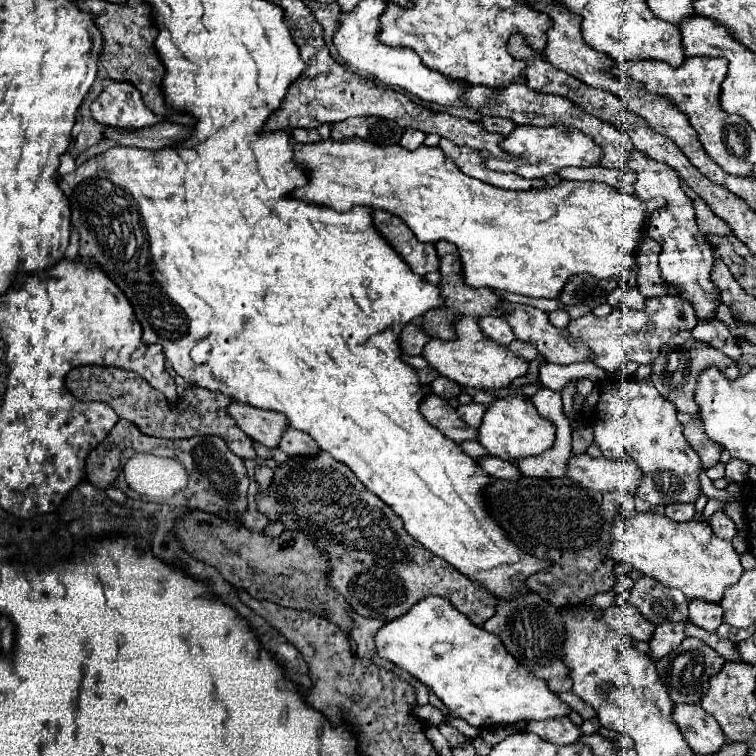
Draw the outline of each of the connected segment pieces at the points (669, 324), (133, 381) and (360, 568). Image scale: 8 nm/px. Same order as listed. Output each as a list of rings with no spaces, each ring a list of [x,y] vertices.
[[[655,296],[655,298],[647,298],[645,300],[645,308],[643,310],[627,310],[627,314],[623,314],[621,310],[613,310],[609,316],[599,318],[593,313],[573,319],[567,326],[567,332],[575,338],[581,340],[583,344],[587,344],[587,348],[593,354],[593,364],[603,368],[607,372],[607,376],[618,377],[622,375],[622,366],[625,362],[633,360],[637,364],[651,364],[657,356],[659,356],[659,348],[671,338],[675,336],[679,330],[691,330],[697,324],[697,316],[695,316],[695,308],[691,304],[687,304],[685,300],[677,298],[677,296]]]
[[[79,366],[73,368],[65,378],[67,390],[81,402],[105,402],[109,404],[115,414],[123,420],[133,422],[141,432],[147,432],[151,436],[163,436],[163,438],[191,438],[191,436],[221,436],[229,450],[233,450],[241,458],[257,458],[255,450],[251,446],[251,440],[237,428],[235,420],[227,414],[227,404],[231,402],[229,396],[211,392],[205,388],[189,388],[187,396],[181,398],[177,408],[171,408],[165,400],[165,396],[157,390],[153,390],[147,382],[143,382],[141,376],[129,370],[121,368],[105,368],[105,366]]]
[[[317,452],[315,456],[293,456],[283,462],[277,462],[269,488],[259,490],[257,494],[257,510],[265,514],[269,522],[279,520],[285,530],[299,530],[305,536],[311,536],[313,544],[319,546],[319,552],[327,558],[327,584],[335,592],[339,592],[359,616],[389,622],[409,612],[411,606],[425,596],[447,598],[477,626],[481,626],[495,612],[497,600],[491,592],[487,592],[487,588],[479,586],[477,582],[471,582],[455,566],[427,552],[427,548],[423,548],[405,532],[401,518],[379,496],[369,492],[343,462],[337,462],[327,452]]]

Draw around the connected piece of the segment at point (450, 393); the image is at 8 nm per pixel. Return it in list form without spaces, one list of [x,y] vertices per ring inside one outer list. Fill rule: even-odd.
[[[437,376],[429,386],[431,386],[431,390],[433,390],[439,398],[443,398],[443,400],[449,400],[449,398],[455,398],[457,394],[461,394],[461,386],[455,384],[453,380],[443,378],[443,376]]]

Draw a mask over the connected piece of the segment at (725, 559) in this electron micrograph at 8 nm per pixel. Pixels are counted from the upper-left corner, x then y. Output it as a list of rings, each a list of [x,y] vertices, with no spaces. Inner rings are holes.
[[[637,512],[633,518],[617,516],[613,520],[613,542],[607,550],[615,560],[631,564],[659,584],[679,588],[689,600],[703,598],[707,602],[721,602],[723,590],[735,584],[743,572],[733,544],[717,538],[707,522],[673,522],[653,512]]]

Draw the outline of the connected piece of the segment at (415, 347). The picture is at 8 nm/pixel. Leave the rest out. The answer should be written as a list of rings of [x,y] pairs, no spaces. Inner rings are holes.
[[[415,322],[407,324],[407,326],[403,328],[401,340],[399,340],[399,344],[401,344],[401,354],[419,356],[421,350],[423,350],[423,346],[427,344],[427,340],[429,340],[429,336],[421,330],[421,326],[417,326]]]

